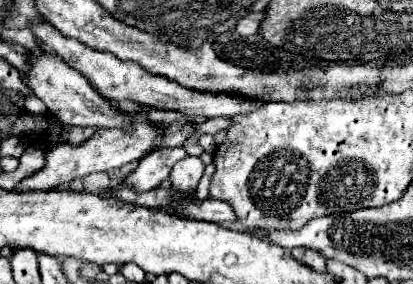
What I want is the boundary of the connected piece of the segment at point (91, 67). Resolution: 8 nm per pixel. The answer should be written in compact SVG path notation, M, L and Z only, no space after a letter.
M50 23L32 25L32 31L34 31L38 41L42 41L46 47L54 49L72 69L76 69L80 75L84 75L90 81L90 85L102 97L106 97L110 101L132 99L132 101L136 101L140 105L146 105L146 107L170 109L170 111L180 111L180 113L190 115L190 117L206 117L206 119L212 119L212 117L232 117L236 113L246 113L246 111L252 111L256 107L246 97L236 97L236 95L226 95L226 93L202 93L202 91L190 91L186 87L180 87L178 83L172 83L170 79L164 79L164 77L158 77L158 75L152 75L152 73L144 71L136 63L120 61L120 59L116 59L110 53L102 53L102 51L96 51L96 49L90 49L88 45L80 43L78 39L64 37Z

